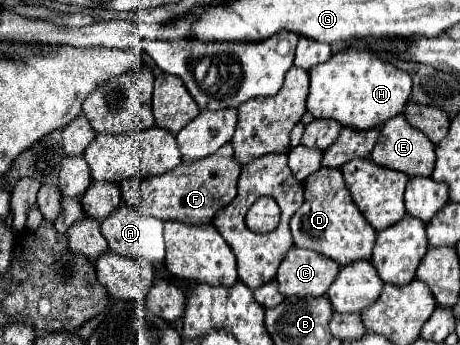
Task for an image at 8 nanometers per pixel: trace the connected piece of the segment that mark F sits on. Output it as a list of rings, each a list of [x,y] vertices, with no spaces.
[[[232,143],[222,145],[212,157],[204,157],[200,161],[182,161],[176,169],[152,175],[140,181],[140,185],[130,185],[130,181],[122,181],[122,199],[136,207],[142,215],[152,215],[158,219],[174,219],[184,223],[210,223],[214,213],[224,205],[232,203],[236,197],[236,183],[240,177],[240,163],[234,161]]]

